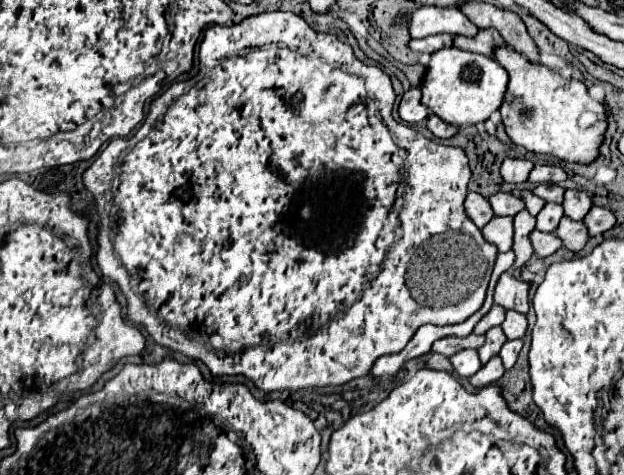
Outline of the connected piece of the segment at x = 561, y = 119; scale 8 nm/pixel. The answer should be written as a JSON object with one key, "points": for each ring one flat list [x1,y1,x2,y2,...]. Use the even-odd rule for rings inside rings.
{"points":[[510,46,494,48,494,60,508,72,510,82,500,106,510,140,536,154,550,154,568,162,592,162,606,130,606,110,592,100,584,82,566,80,544,64,534,64]]}

